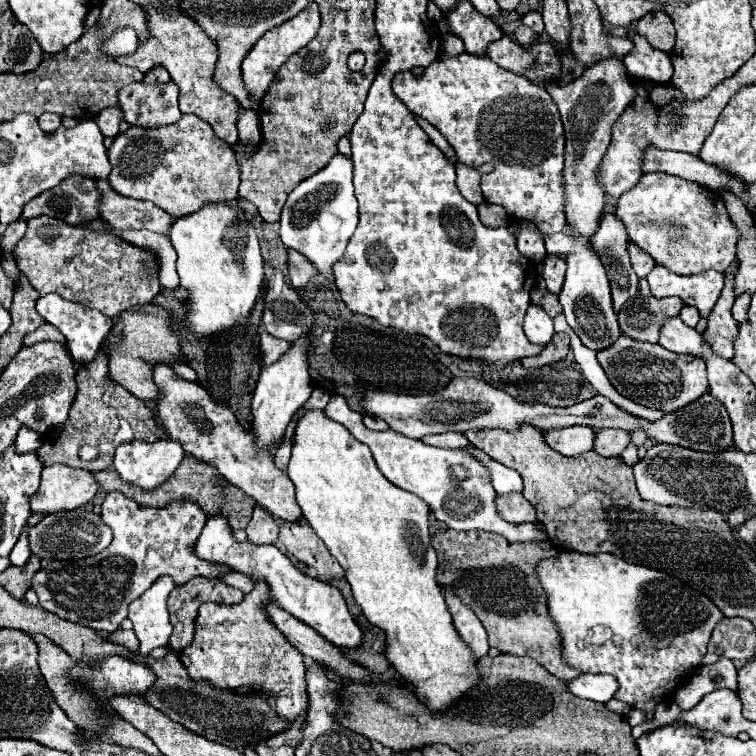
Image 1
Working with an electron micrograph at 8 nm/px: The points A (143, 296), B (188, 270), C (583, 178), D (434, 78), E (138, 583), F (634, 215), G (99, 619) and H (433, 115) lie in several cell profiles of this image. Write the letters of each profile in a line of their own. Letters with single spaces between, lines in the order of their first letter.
A
B
C
D H
E G
F

